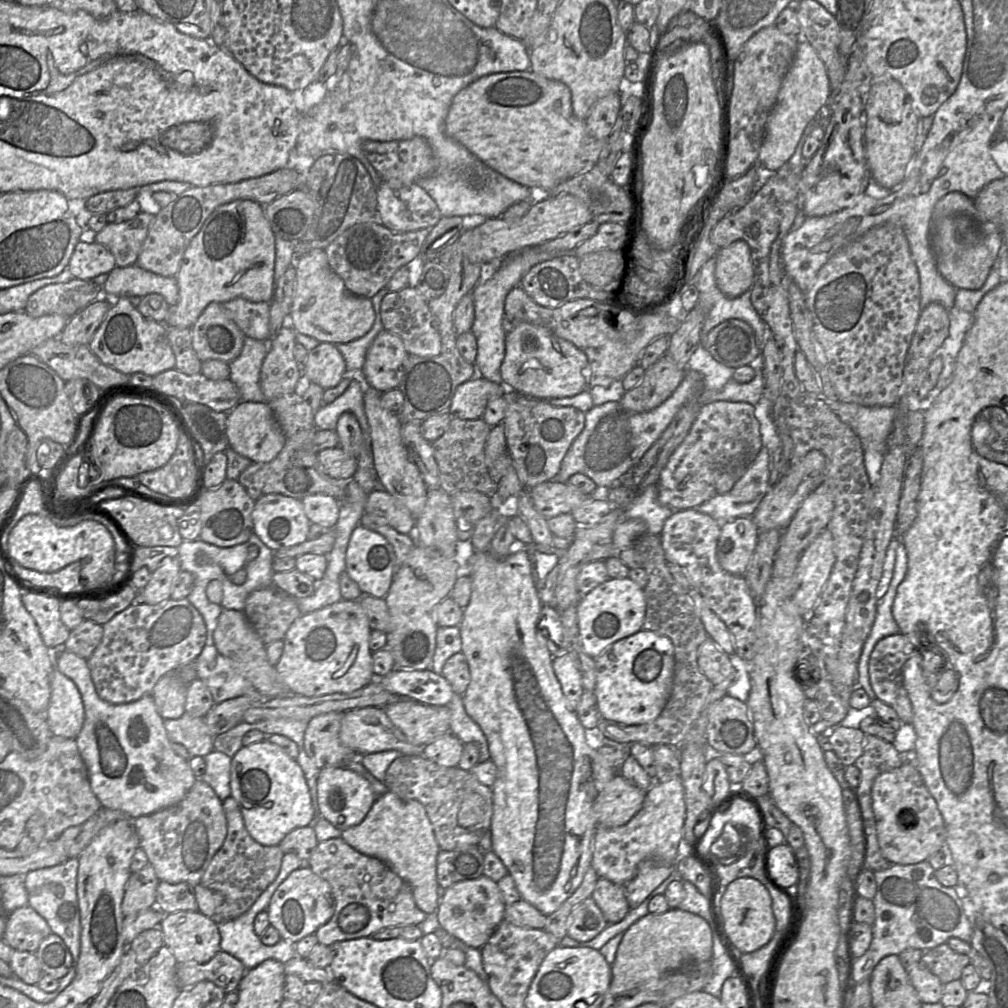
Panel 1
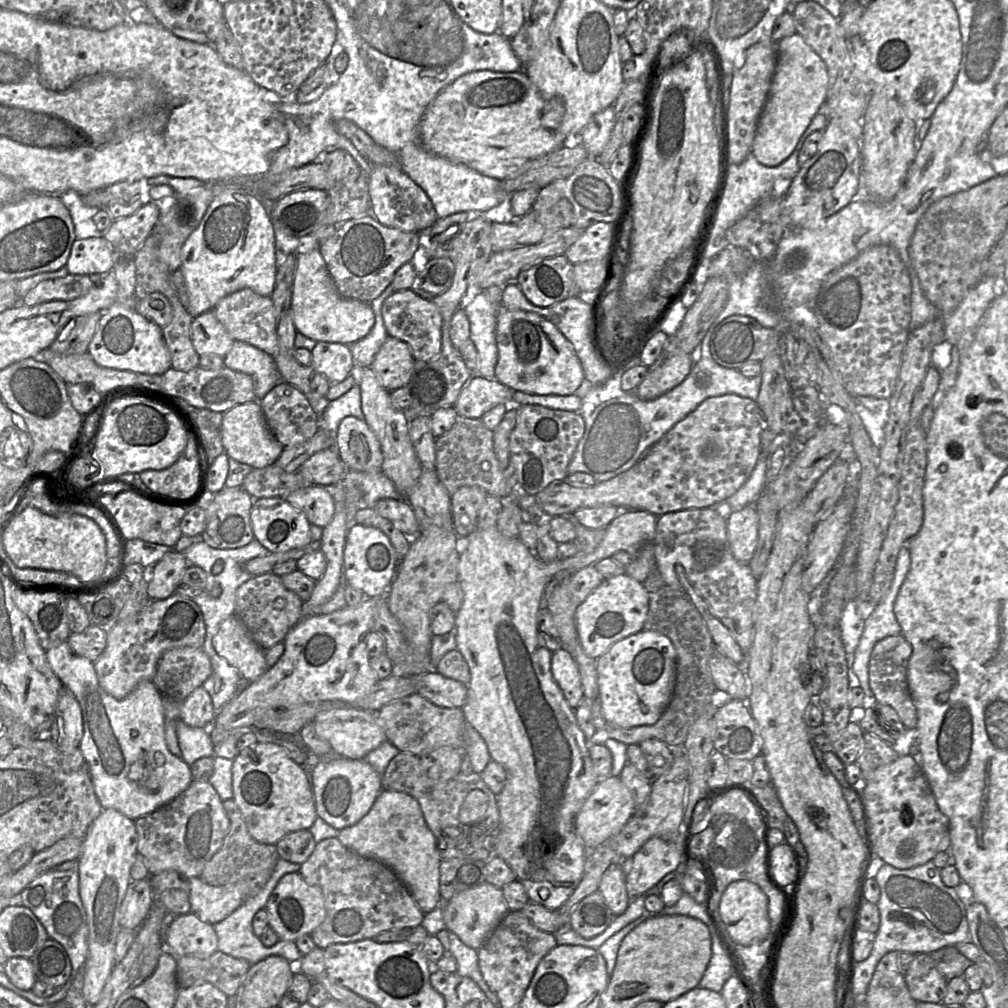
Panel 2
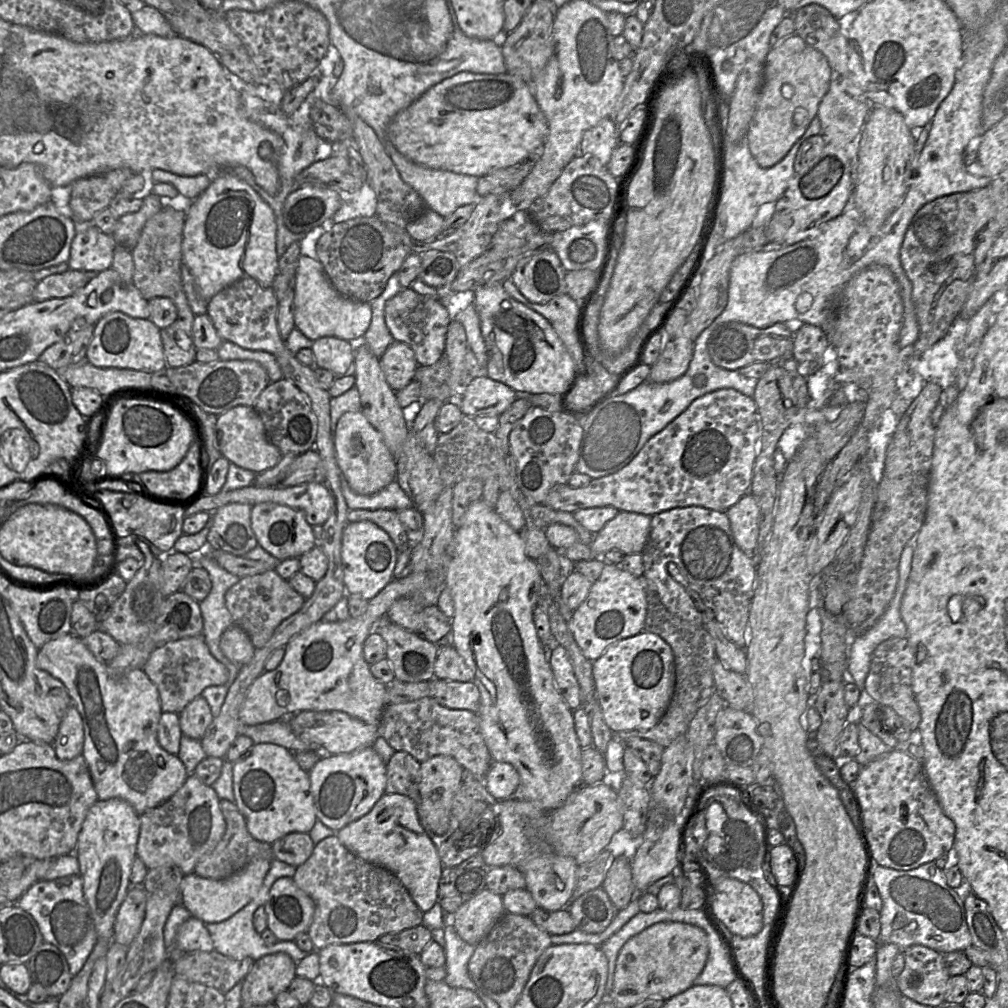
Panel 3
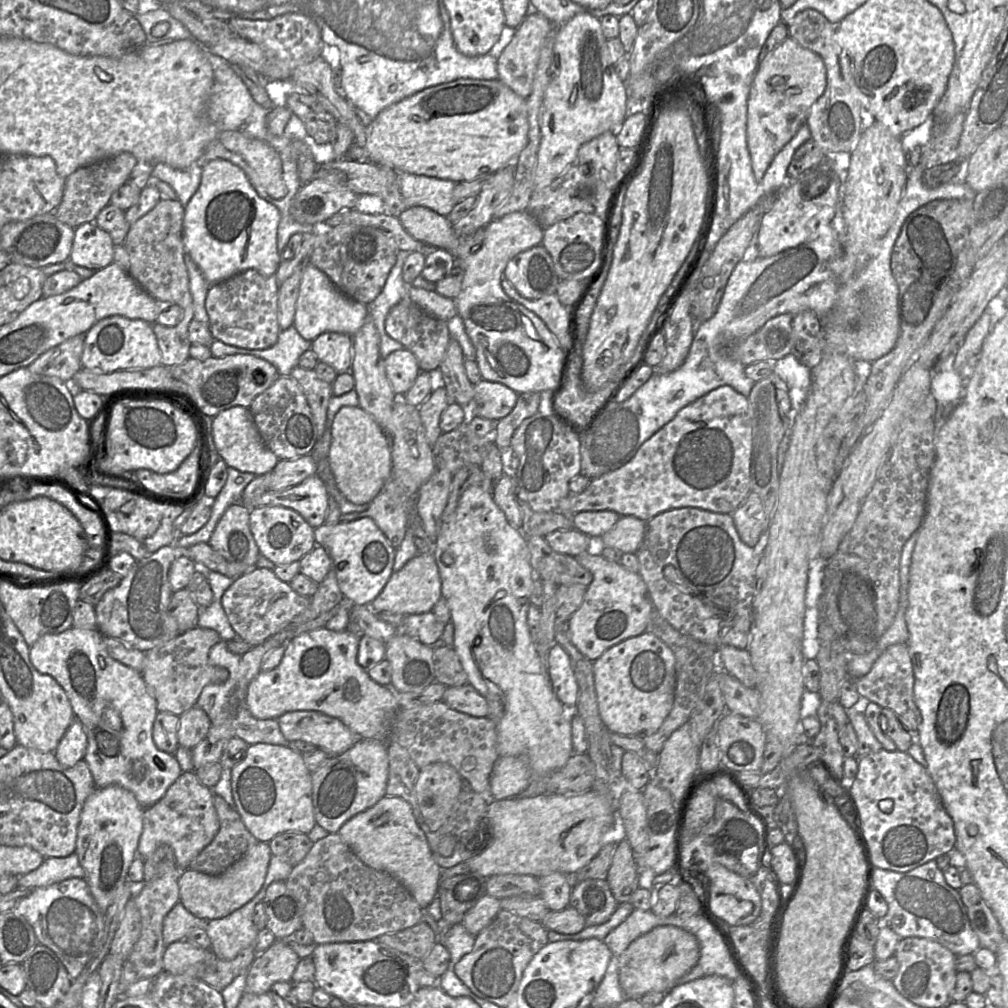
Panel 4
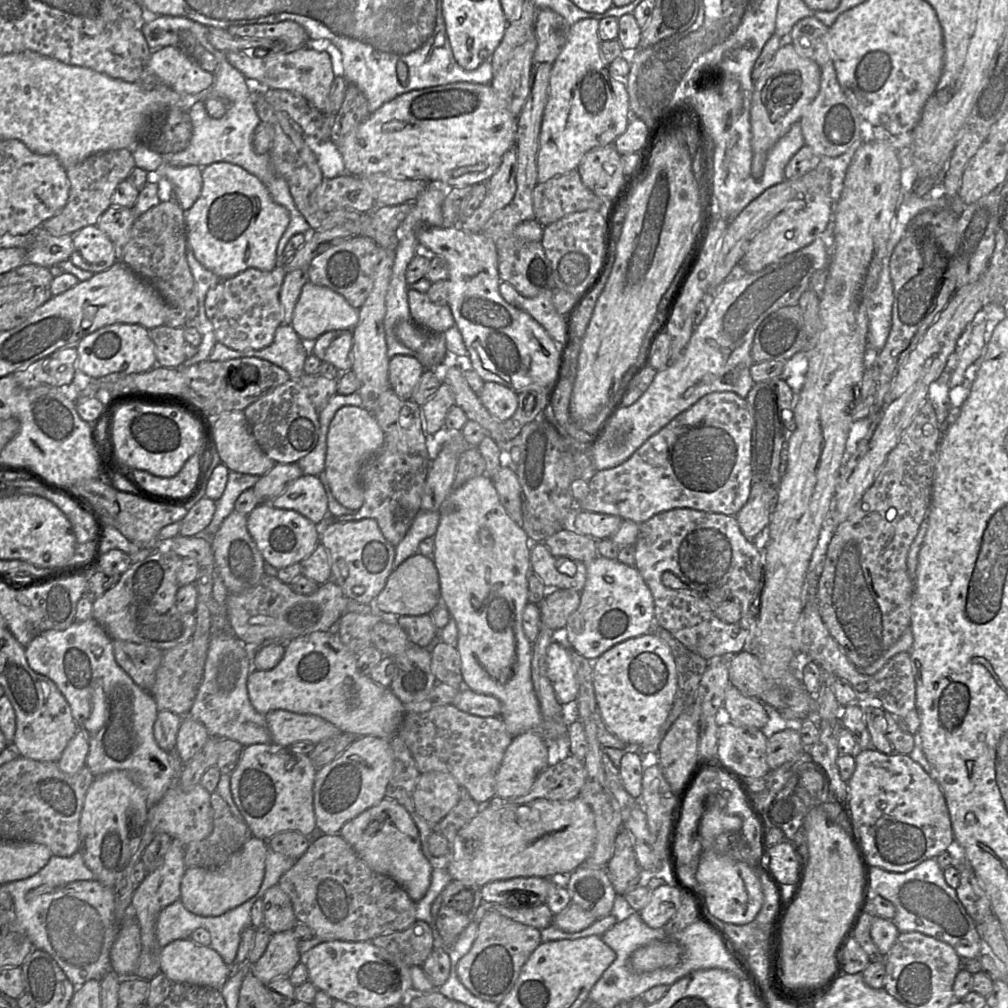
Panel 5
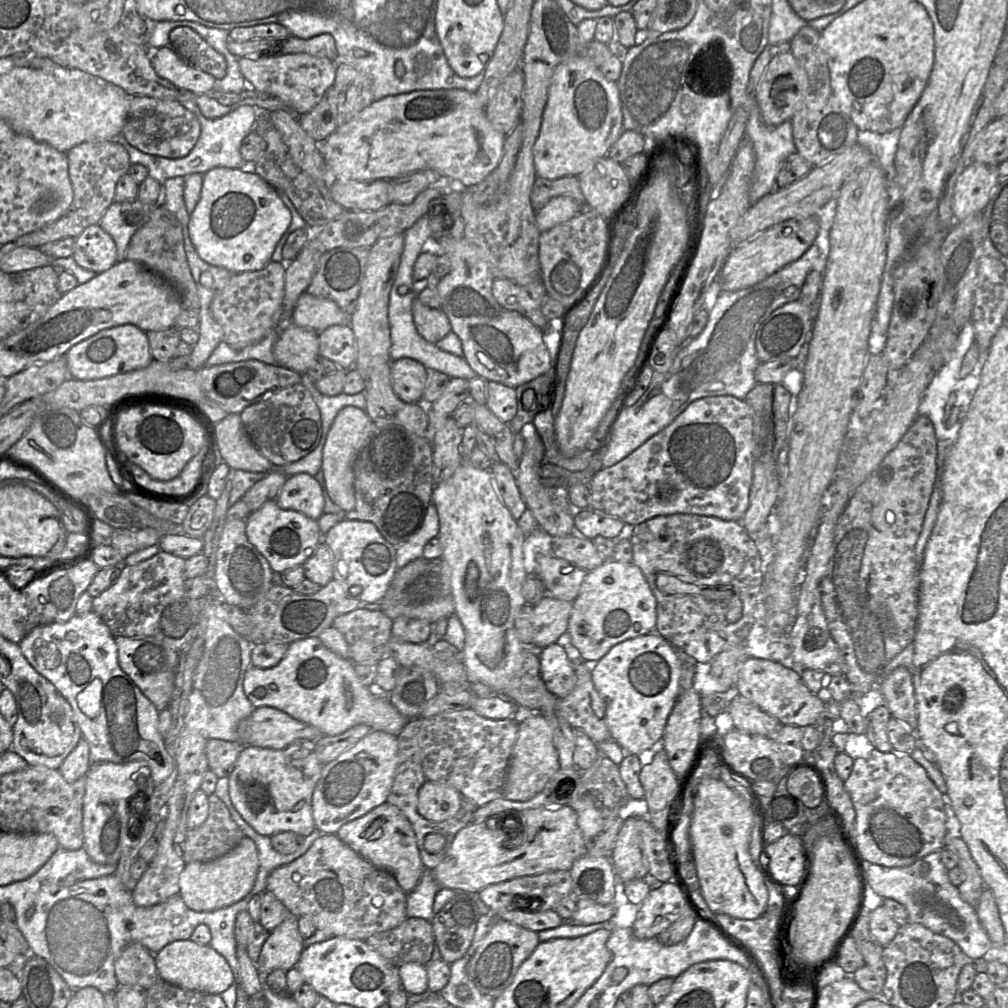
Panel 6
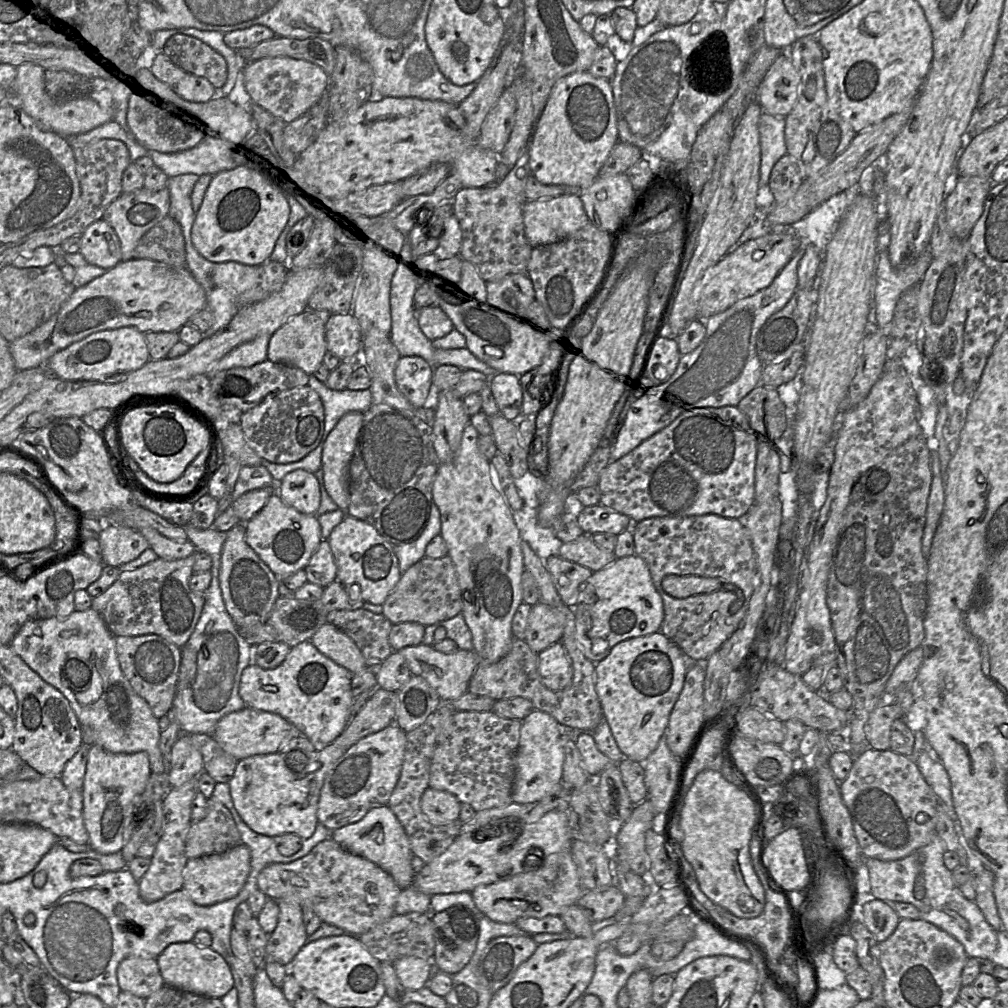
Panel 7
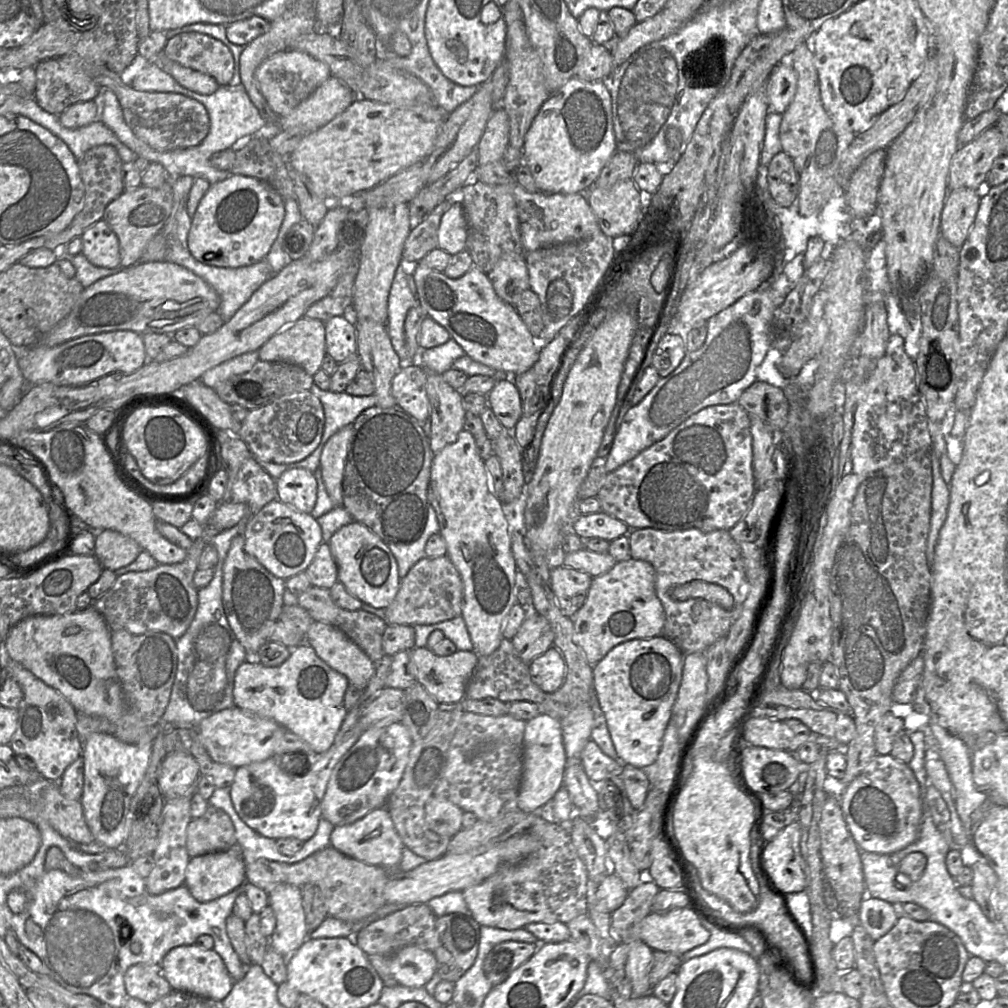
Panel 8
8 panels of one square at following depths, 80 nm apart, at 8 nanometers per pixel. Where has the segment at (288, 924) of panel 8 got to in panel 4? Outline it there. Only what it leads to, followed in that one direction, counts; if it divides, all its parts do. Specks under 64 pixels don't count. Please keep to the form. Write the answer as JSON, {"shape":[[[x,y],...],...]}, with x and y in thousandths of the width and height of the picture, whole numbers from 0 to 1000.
{"shape":[[[274,933],[245,962],[244,984],[267,985],[271,976],[289,974],[298,951],[286,933]]]}

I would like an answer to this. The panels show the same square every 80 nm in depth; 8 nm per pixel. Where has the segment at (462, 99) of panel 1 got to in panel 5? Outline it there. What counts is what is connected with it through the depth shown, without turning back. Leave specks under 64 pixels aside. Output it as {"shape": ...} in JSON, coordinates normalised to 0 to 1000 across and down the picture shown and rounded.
{"shape":[[[452,81],[410,89],[381,102],[335,146],[343,171],[350,175],[381,173],[391,178],[415,178],[461,186],[483,181],[494,169],[499,154],[513,139],[514,116],[508,114],[486,83]]]}

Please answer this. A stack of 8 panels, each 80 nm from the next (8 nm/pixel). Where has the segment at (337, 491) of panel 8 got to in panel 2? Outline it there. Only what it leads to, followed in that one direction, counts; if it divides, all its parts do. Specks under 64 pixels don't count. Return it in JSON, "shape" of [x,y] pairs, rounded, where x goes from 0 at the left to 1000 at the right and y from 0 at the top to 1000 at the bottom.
{"shape":[[[340,415],[332,434],[332,445],[345,466],[379,468],[378,442],[362,417]]]}

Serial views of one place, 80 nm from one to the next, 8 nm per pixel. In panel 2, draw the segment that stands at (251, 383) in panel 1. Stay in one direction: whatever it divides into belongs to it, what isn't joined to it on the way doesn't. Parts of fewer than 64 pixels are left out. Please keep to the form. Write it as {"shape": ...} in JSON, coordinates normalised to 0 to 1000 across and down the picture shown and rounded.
{"shape":[[[232,338],[229,347],[221,354],[221,359],[227,366],[250,375],[254,397],[259,397],[280,378],[271,354],[240,338]]]}

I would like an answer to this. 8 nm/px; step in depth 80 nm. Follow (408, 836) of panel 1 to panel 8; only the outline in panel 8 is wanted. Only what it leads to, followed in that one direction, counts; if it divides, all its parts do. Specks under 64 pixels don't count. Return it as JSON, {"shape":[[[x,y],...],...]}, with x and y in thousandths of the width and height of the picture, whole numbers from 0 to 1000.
{"shape":[[[382,801],[372,802],[348,817],[332,819],[328,825],[327,838],[338,846],[364,857],[378,859],[383,864],[397,864],[394,859],[399,850],[401,837]]]}

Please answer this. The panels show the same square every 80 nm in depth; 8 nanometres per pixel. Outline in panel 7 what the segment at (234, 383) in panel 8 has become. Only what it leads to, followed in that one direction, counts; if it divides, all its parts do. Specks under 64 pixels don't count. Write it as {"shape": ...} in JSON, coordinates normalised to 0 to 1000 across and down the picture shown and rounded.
{"shape":[[[263,357],[249,364],[233,364],[214,370],[207,376],[209,387],[219,402],[231,402],[241,410],[257,402],[268,391],[306,383],[307,372],[301,367]]]}

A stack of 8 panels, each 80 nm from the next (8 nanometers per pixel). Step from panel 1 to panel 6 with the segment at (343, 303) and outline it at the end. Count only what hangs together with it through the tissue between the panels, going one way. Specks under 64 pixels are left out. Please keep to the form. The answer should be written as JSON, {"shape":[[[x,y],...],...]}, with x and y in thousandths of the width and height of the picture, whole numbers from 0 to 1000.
{"shape":[[[303,289],[295,298],[289,318],[317,330],[330,322],[347,321],[347,313],[329,297],[313,295]]]}

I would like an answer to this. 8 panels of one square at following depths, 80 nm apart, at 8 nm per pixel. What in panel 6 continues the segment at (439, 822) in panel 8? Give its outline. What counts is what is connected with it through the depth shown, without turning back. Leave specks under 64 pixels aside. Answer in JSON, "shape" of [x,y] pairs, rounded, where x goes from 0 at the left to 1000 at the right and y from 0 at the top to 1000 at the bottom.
{"shape":[[[423,774],[415,786],[415,807],[429,815],[438,815],[457,803],[457,788],[448,780]]]}

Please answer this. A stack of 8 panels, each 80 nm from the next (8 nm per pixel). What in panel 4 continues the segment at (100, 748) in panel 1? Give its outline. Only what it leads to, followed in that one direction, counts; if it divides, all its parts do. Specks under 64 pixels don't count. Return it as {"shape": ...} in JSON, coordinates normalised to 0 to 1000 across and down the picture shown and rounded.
{"shape":[[[70,622],[59,629],[45,629],[30,642],[29,653],[38,667],[51,671],[62,682],[70,697],[74,713],[81,717],[86,731],[83,754],[95,782],[120,780],[131,786],[143,803],[157,796],[181,764],[172,748],[158,744],[153,738],[152,719],[157,707],[156,697],[140,668],[109,652],[103,631],[97,624]]]}

